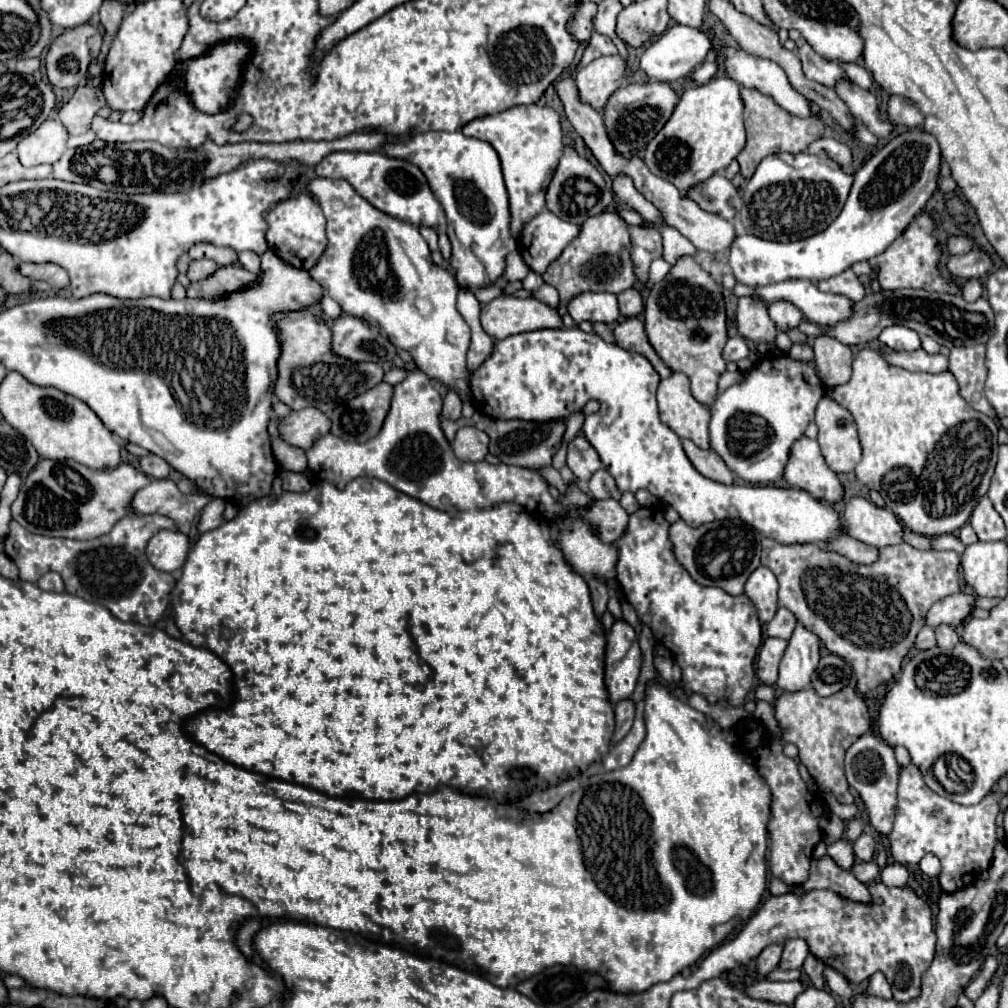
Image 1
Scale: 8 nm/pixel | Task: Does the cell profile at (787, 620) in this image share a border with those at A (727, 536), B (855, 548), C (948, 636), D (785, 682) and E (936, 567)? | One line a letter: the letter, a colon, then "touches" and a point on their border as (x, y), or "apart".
A: apart
B: apart
C: apart
D: touches (792, 631)
E: touches (791, 611)

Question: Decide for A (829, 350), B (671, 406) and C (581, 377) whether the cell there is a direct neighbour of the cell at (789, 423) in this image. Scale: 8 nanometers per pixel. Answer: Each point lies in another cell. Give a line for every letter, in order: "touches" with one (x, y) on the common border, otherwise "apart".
A: touches (819, 375)
B: touches (708, 427)
C: touches (754, 483)

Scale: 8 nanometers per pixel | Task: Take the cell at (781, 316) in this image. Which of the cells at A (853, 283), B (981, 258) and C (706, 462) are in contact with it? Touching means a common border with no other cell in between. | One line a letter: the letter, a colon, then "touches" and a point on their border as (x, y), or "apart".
A: apart
B: apart
C: apart

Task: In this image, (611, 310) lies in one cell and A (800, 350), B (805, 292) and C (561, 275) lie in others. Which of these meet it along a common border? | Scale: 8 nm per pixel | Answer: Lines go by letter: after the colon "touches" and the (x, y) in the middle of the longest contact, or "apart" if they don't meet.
A: apart
B: apart
C: touches (591, 291)

